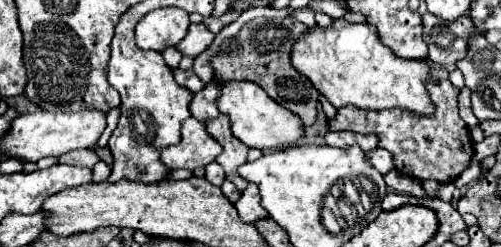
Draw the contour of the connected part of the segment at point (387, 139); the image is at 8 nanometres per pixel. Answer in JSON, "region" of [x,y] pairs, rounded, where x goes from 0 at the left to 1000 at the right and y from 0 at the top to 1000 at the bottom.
{"region":[[[860,275],[852,308],[852,372],[868,429],[868,453],[856,470],[816,453],[816,445],[721,445],[705,429],[689,429],[673,445],[673,470],[665,486],[653,486],[653,510],[661,534],[673,526],[701,526],[701,534],[725,534],[725,543],[752,543],[760,583],[756,599],[768,599],[784,623],[788,680],[796,704],[808,704],[828,729],[872,729],[880,745],[904,737],[940,656],[944,632],[944,575],[932,534],[932,502],[920,486],[912,453],[912,389],[916,364],[900,348],[892,324],[888,275]]]}

